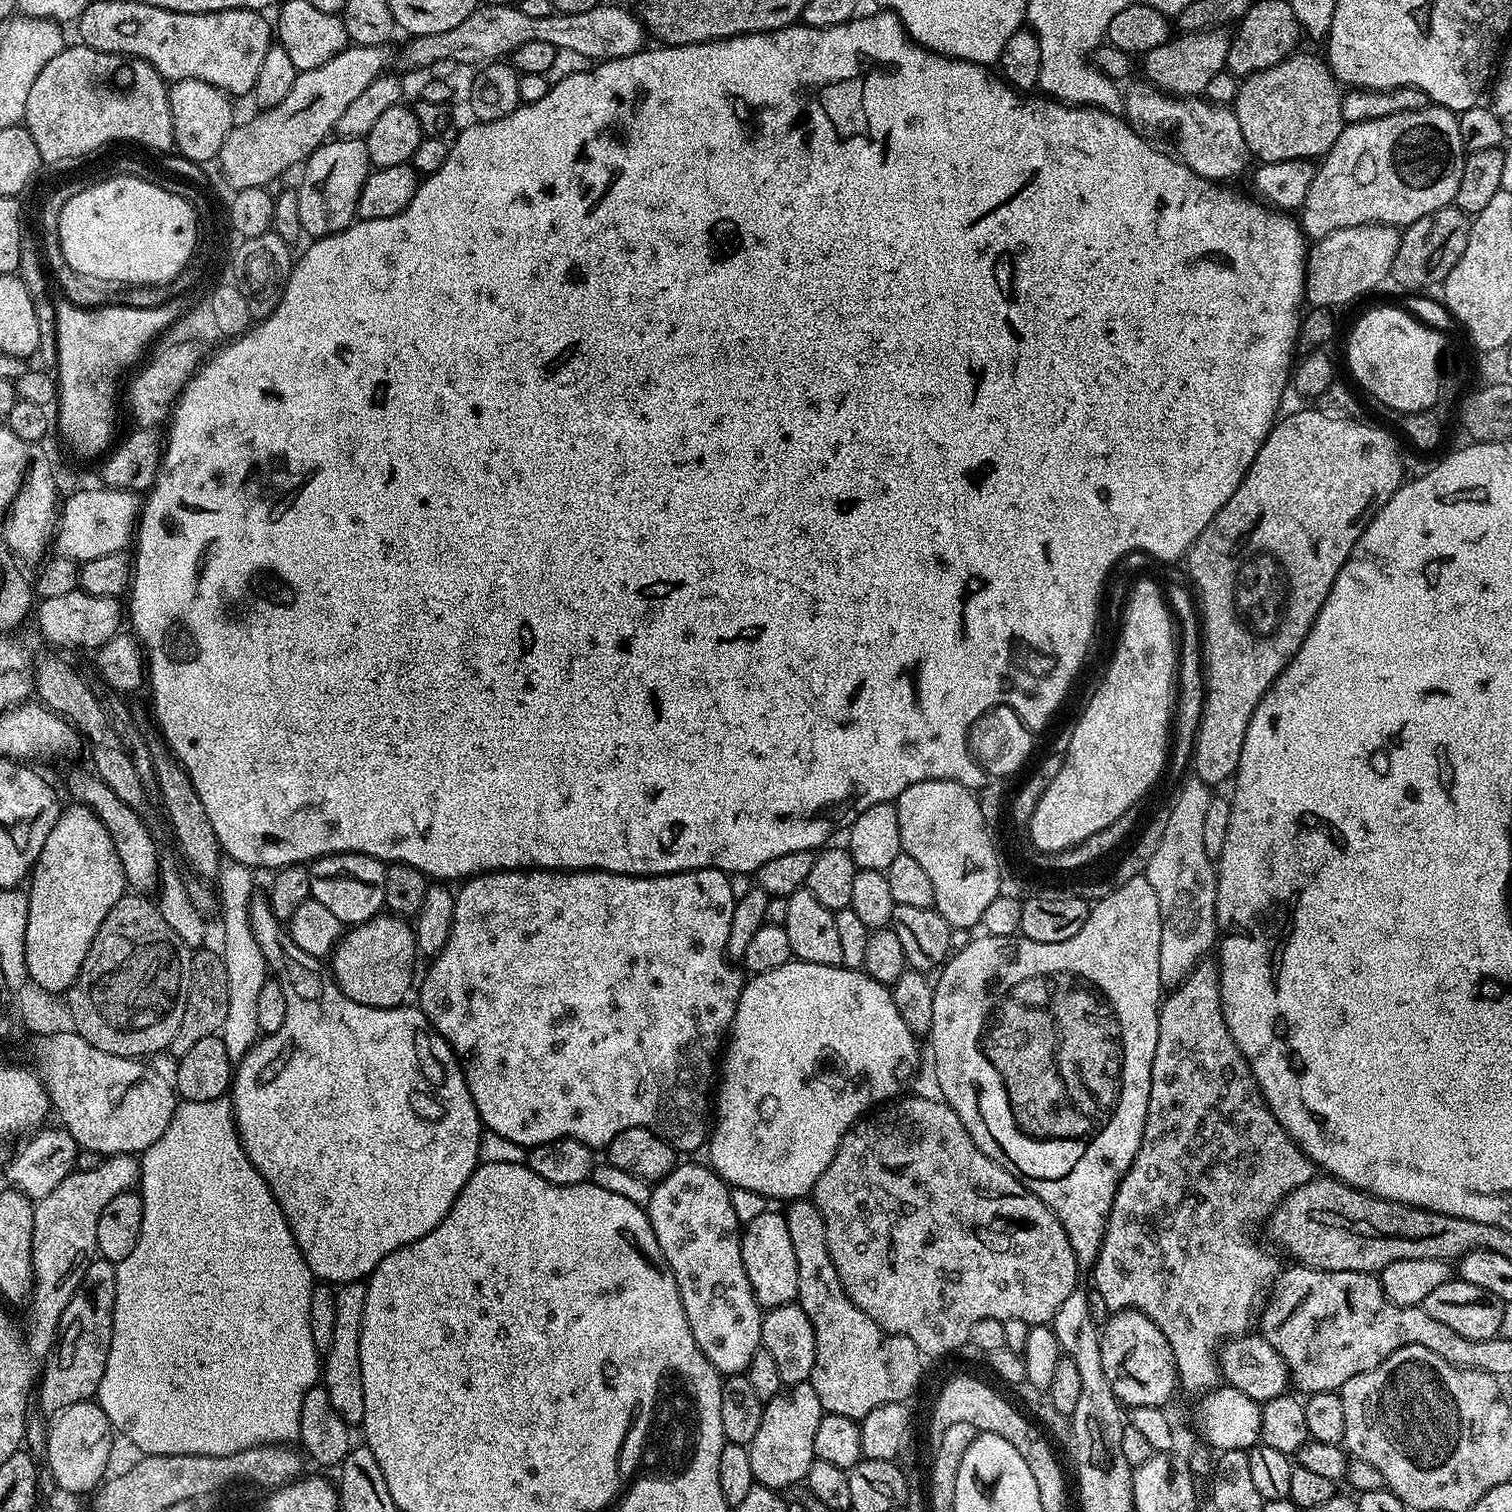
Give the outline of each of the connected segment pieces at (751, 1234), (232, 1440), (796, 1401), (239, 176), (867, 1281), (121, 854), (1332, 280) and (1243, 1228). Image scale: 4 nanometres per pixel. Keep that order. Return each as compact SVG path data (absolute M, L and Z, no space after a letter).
M765 1210L754 1222L743 1225L740 1237L742 1266L750 1278L752 1292L761 1307L776 1307L793 1303L798 1294L798 1258L794 1254L794 1242L790 1242L790 1229L786 1226L783 1211Z
M223 1096L210 1102L190 1102L180 1100L176 1105L174 1114L170 1118L170 1126L166 1126L162 1138L154 1142L145 1152L139 1153L140 1179L138 1181L138 1195L140 1197L140 1233L136 1239L136 1245L126 1254L126 1258L116 1264L116 1297L114 1298L114 1322L112 1323L112 1341L110 1342L110 1354L106 1358L106 1374L102 1374L102 1382L98 1386L95 1399L107 1416L116 1420L120 1428L124 1428L127 1436L132 1436L132 1441L138 1446L145 1456L173 1456L174 1454L206 1454L207 1456L226 1456L238 1454L250 1447L258 1447L261 1444L278 1444L292 1442L300 1434L300 1415L302 1414L302 1398L306 1398L308 1389L317 1383L322 1372L322 1360L314 1346L314 1337L310 1334L310 1294L314 1287L314 1277L290 1226L286 1222L286 1214L282 1214L282 1206L274 1198L270 1186L258 1174L258 1170L250 1162L242 1142L240 1131L236 1128L236 1113L232 1110L232 1101L228 1096Z
M811 1383L794 1384L785 1387L774 1398L770 1398L764 1405L762 1423L758 1426L758 1434L747 1444L750 1454L750 1470L754 1474L756 1484L762 1488L773 1490L791 1489L799 1485L807 1477L812 1461L816 1459L814 1454L814 1434L818 1434L818 1422L825 1415L824 1407L818 1402L818 1394L814 1394Z
M357 44L342 49L330 62L322 62L309 72L297 72L294 78L294 86L290 86L290 94L278 102L278 106L265 108L257 111L253 120L248 120L245 124L237 123L223 140L222 150L217 156L224 176L233 184L233 189L242 188L268 188L283 174L287 168L303 165L310 153L315 148L320 147L336 132L336 123L349 108L350 102L357 98L362 90L368 86L377 76L385 75L392 64L392 52L388 44L378 46L362 46Z
M907 1096L897 1099L894 1106L881 1107L857 1120L842 1138L830 1166L826 1166L826 1174L818 1178L810 1193L812 1203L822 1214L822 1222L826 1226L828 1253L838 1270L838 1278L845 1294L850 1298L850 1302L854 1302L854 1306L862 1310L862 1314L878 1322L878 1326L882 1326L887 1332L910 1338L910 1342L914 1342L914 1346L918 1346L918 1350L925 1357L944 1356L963 1344L967 1345L972 1339L974 1322L982 1322L982 1318L987 1316L1002 1321L1022 1318L1022 1322L1030 1326L1048 1324L1054 1314L1058 1314L1058 1306L1062 1306L1062 1302L1070 1298L1074 1291L1072 1279L1075 1278L1076 1272L1078 1273L1076 1256L1072 1253L1066 1230L1044 1205L1042 1198L1026 1190L1026 1186L1022 1186L1022 1182L1018 1182L1014 1174L1002 1170L998 1162L986 1158L986 1154L978 1150L966 1126L962 1126L962 1118L954 1114L949 1104L945 1104L940 1098L927 1100L924 1096Z
M91 771L88 772L70 773L68 776L69 790L76 792L75 799L79 803L86 805L100 819L102 826L106 826L106 834L110 834L110 842L114 842L114 850L118 850L118 862L122 862L122 870L124 871L127 887L136 894L155 893L160 883L162 853L156 849L156 840L152 837L152 832L148 829L147 822L140 817L143 815L137 809L126 806L126 802L122 802L122 798L118 798L118 794L114 794L114 790L110 790L110 786L106 786L106 782L102 782L99 776Z
M1363 224L1343 227L1315 241L1305 265L1305 299L1311 307L1335 308L1374 289L1390 276L1401 231L1395 225Z
M1208 963L1197 964L1196 969L1181 984L1176 985L1163 997L1158 1018L1158 1050L1154 1050L1150 1098L1142 1142L1138 1146L1138 1154L1130 1170L1120 1181L1119 1198L1112 1203L1104 1227L1100 1253L1090 1272L1093 1282L1096 1283L1093 1284L1094 1291L1102 1294L1102 1298L1106 1298L1108 1309L1137 1308L1139 1312L1146 1314L1146 1318L1150 1318L1150 1322L1154 1322L1154 1326L1158 1326L1158 1330L1162 1330L1162 1334L1166 1334L1166 1342L1170 1342L1170 1350L1174 1354L1179 1387L1197 1394L1211 1392L1221 1383L1218 1345L1229 1338L1243 1336L1253 1331L1254 1321L1258 1316L1258 1305L1265 1293L1276 1283L1282 1271L1282 1265L1276 1261L1277 1253L1267 1252L1262 1245L1256 1244L1252 1231L1255 1230L1256 1224L1263 1225L1267 1221L1284 1197L1289 1196L1298 1186L1314 1179L1312 1159L1276 1121L1263 1094L1260 1093L1260 1088L1256 1085L1256 1079L1252 1076L1246 1058L1238 1050L1234 1038L1230 1038L1230 1030L1224 1021L1220 1001L1220 970L1215 963Z

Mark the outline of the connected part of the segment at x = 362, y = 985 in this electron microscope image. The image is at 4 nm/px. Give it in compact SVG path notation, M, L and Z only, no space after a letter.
M381 914L372 920L367 920L364 924L358 924L349 927L341 935L336 947L330 953L330 976L336 981L336 985L354 1002L362 1006L371 1008L399 1008L405 1003L408 991L413 991L414 980L412 984L412 967L418 961L416 950L416 933L413 925L407 919L391 914Z

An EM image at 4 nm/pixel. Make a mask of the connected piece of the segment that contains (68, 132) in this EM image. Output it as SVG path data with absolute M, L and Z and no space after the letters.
M76 42L73 48L72 45L65 46L38 74L27 95L22 124L27 128L30 138L34 138L34 146L38 146L38 154L45 165L76 160L115 140L133 140L136 144L157 148L160 154L164 154L174 144L174 122L170 114L168 90L169 85L158 74L158 70L150 66L150 62L137 56L94 50L83 42Z

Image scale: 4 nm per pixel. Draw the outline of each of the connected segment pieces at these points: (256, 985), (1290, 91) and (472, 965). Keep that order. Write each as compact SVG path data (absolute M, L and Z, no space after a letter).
M228 858L221 863L220 875L216 880L217 886L220 886L218 906L224 910L222 955L226 966L226 982L230 986L230 1006L226 1010L222 1039L234 1062L239 1062L261 1035L258 1026L258 994L270 979L270 969L262 954L262 946L258 946L258 938L254 938L254 930L250 930L248 911L254 895L252 876L253 869L248 865L240 864L235 858Z
M1296 52L1282 63L1245 77L1232 109L1249 153L1260 156L1261 163L1316 160L1332 148L1345 126L1341 98L1341 87L1327 61Z
M698 868L695 872L665 872L663 874L641 874L638 876L627 876L617 872L602 872L589 870L587 872L565 872L563 870L517 870L514 872L482 872L479 876L473 876L459 885L455 893L454 922L450 926L450 938L442 951L434 957L424 976L424 981L419 981L420 1001L418 1007L426 1014L428 1023L432 1025L438 1035L444 1039L452 1051L456 1053L464 1070L464 1081L468 1083L470 1094L474 1098L474 1106L480 1115L481 1125L487 1131L494 1134L502 1134L502 1138L510 1138L510 1142L518 1142L524 1145L525 1149L531 1150L539 1144L552 1143L564 1137L577 1140L585 1144L591 1150L607 1149L608 1144L622 1130L631 1128L645 1128L653 1132L658 1138L662 1138L677 1153L696 1152L705 1147L710 1135L710 1097L714 1092L714 1077L718 1072L718 1057L726 1044L726 1037L729 1035L734 1014L738 1010L738 998L740 991L744 988L745 977L740 977L732 967L733 961L729 959L727 950L727 939L730 938L730 928L733 921L736 899L734 890L730 890L728 881L729 873L719 872L716 868Z

